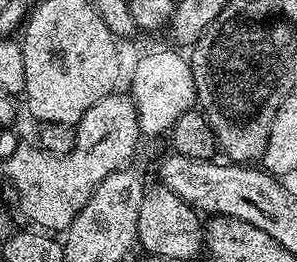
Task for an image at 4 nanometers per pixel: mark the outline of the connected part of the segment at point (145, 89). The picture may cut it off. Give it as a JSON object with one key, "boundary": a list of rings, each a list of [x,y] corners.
{"boundary":[[[155,51],[143,56],[135,65],[129,96],[136,107],[142,134],[166,134],[178,118],[196,106],[194,75],[188,58],[175,51]]]}

